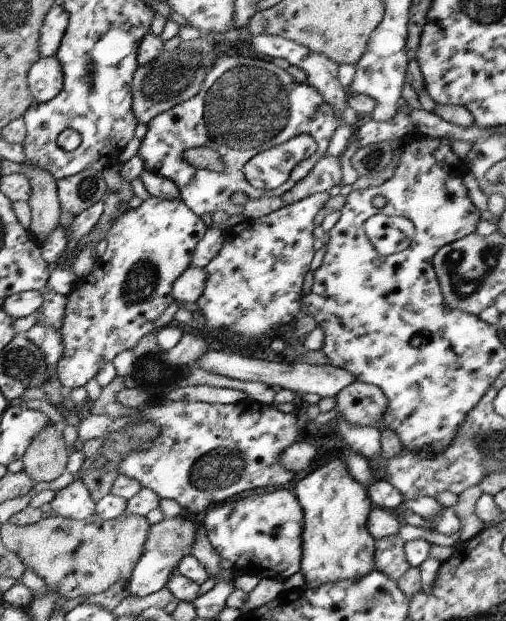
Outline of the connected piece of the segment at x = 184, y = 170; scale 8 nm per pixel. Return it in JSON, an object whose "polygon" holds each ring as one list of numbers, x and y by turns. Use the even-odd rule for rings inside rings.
{"polygon":[[240,56,215,57,209,69,206,70,199,90,194,96,157,114,148,124,145,124,146,133,139,140,140,144,135,155,142,161,144,171,157,174,172,181,178,189,180,200,196,216,212,214,216,210,222,210,222,212,232,216,232,214,240,214,242,207,230,202,231,194,242,192,249,200,254,200,261,196,280,196,295,182,304,178,312,166,314,166,314,163,321,156,325,155,329,138,341,124,340,115,336,114,331,109,331,106,324,102,324,99,315,88,312,88,306,82,294,82,288,73,279,67,275,67,270,61],[301,134,311,136,317,147,315,153,308,160,300,161,292,168,289,172,288,180,275,189,266,190,255,189,246,182,242,169,247,160,250,160,255,154,263,150,282,144,288,139],[196,146,208,146,208,148,216,150,220,154,220,158,222,158,221,162,224,164,224,172,215,173,210,170,197,169,194,166,190,166,182,158,182,153,188,150,188,148,196,148]]}

